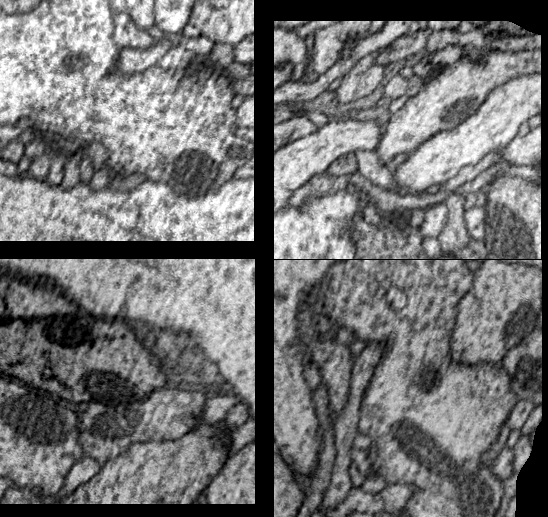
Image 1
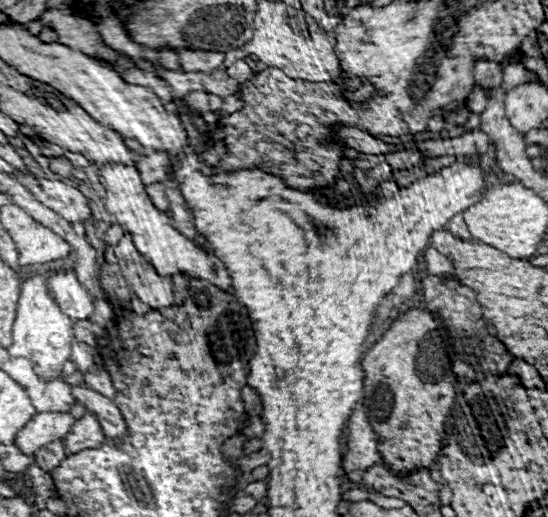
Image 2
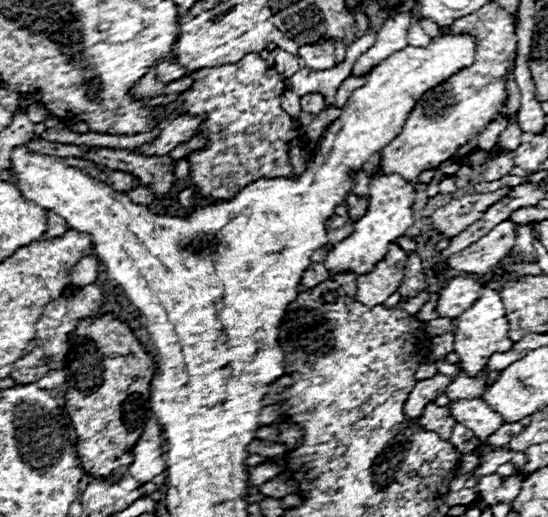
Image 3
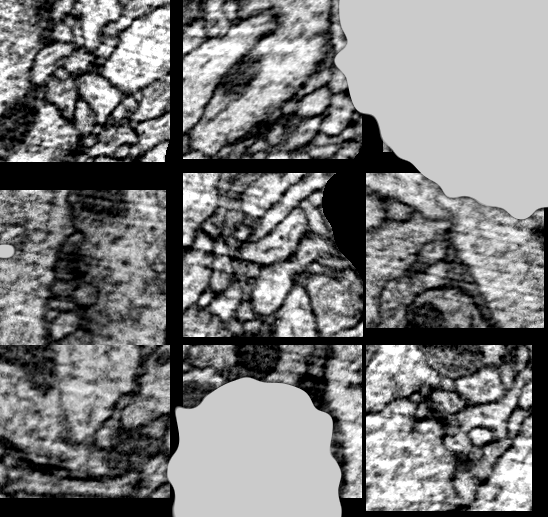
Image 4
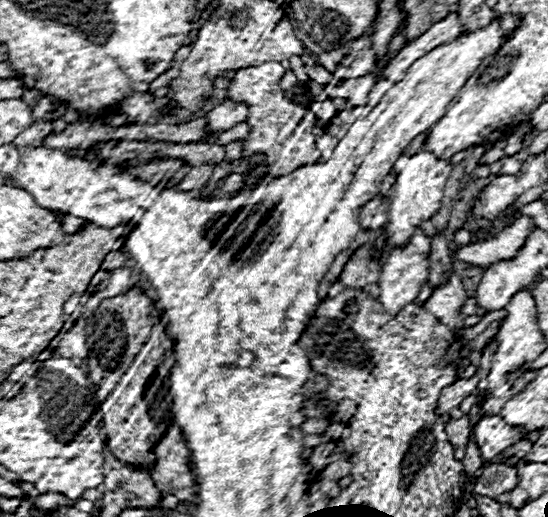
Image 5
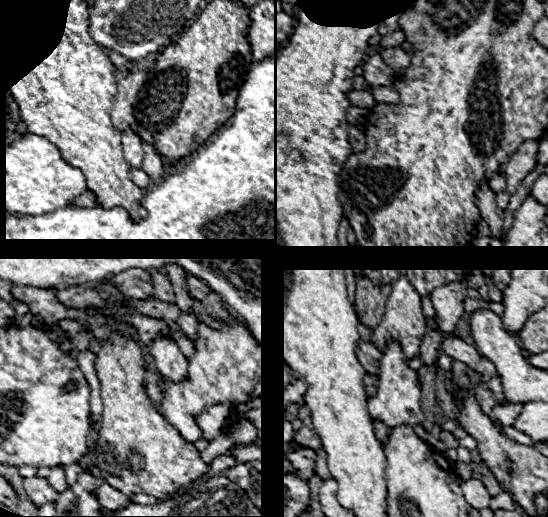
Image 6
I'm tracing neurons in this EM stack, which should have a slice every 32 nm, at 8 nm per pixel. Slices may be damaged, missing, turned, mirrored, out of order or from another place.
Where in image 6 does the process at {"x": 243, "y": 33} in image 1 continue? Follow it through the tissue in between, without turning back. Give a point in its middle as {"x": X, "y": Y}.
{"x": 528, "y": 241}

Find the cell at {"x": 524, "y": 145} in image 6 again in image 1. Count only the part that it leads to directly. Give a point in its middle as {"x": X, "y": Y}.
{"x": 127, "y": 34}

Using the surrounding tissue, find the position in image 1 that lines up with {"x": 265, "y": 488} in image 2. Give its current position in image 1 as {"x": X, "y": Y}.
{"x": 39, "y": 177}

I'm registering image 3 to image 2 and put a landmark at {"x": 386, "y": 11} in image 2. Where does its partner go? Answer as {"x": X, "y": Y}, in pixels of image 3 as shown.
{"x": 124, "y": 4}

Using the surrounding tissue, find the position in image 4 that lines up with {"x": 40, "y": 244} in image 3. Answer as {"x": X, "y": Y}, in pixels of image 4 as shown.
{"x": 380, "y": 229}

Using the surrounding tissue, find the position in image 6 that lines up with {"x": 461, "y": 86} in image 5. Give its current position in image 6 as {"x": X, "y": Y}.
{"x": 386, "y": 486}

